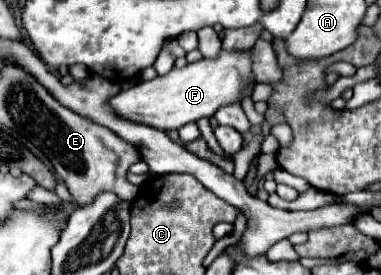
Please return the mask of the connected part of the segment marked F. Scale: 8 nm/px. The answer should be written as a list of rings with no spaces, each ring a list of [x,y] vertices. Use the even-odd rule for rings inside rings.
[[[222,50],[216,60],[198,60],[194,64],[186,64],[184,68],[172,68],[164,76],[156,76],[148,82],[138,82],[128,90],[120,90],[116,96],[110,98],[110,108],[116,116],[146,124],[158,130],[178,130],[188,122],[196,122],[198,118],[212,116],[218,106],[240,102],[244,86],[250,82],[248,94],[252,92],[254,74],[250,72],[250,52],[226,52]]]

